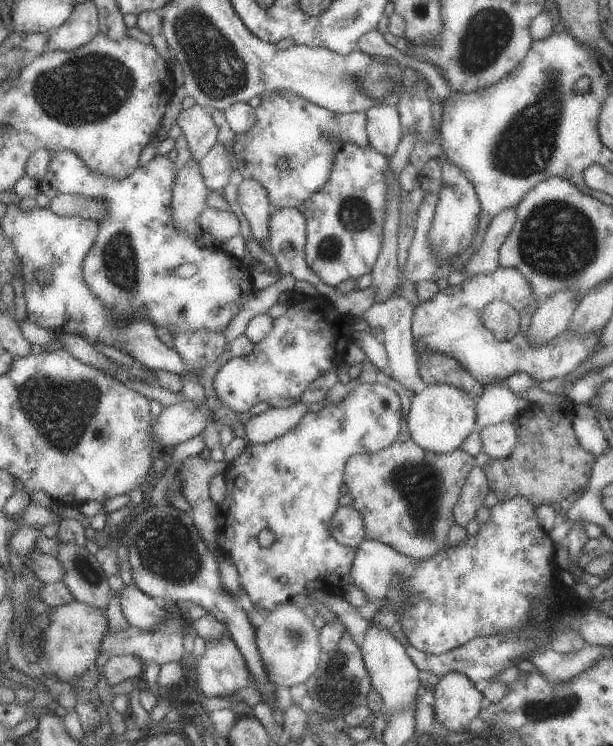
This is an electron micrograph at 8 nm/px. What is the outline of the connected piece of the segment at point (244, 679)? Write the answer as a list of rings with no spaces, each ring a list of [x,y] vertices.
[[[229,636],[205,643],[204,654],[196,660],[197,690],[205,697],[230,697],[252,682],[247,665]]]

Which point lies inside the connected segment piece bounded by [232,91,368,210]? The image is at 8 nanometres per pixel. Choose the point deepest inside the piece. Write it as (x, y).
(286, 150)

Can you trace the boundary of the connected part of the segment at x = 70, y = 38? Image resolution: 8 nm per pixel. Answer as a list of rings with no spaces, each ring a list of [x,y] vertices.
[[[91,1],[77,3],[60,24],[48,36],[45,51],[70,51],[99,34],[98,16]]]

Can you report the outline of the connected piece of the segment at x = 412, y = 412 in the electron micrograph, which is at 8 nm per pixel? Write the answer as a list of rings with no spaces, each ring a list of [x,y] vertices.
[[[435,383],[425,385],[414,393],[406,414],[409,438],[423,450],[432,453],[446,453],[456,449],[465,437],[474,430],[475,399],[466,392],[451,385]]]

